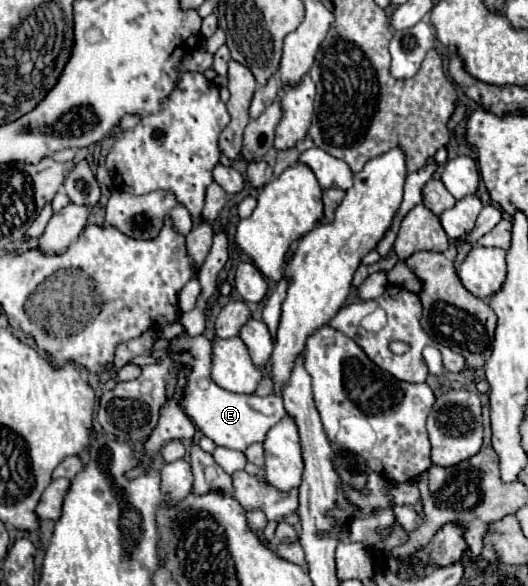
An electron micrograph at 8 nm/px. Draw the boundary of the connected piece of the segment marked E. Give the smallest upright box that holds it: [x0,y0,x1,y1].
[169,335,287,451]

